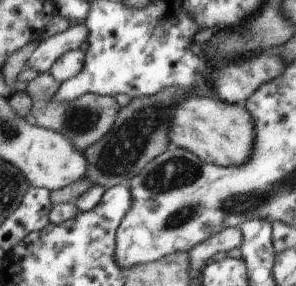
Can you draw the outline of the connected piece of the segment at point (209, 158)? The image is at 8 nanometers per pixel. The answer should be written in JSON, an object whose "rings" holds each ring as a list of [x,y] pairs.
{"rings":[[[191,96],[172,109],[170,143],[188,150],[202,162],[239,166],[248,160],[254,145],[254,124],[243,104],[229,104],[207,96]]]}

